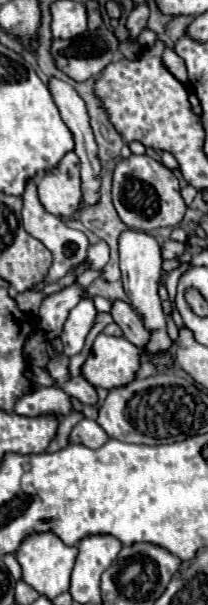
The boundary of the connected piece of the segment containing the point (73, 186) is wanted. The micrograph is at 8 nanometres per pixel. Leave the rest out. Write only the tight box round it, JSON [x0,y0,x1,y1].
[37,152,81,216]

